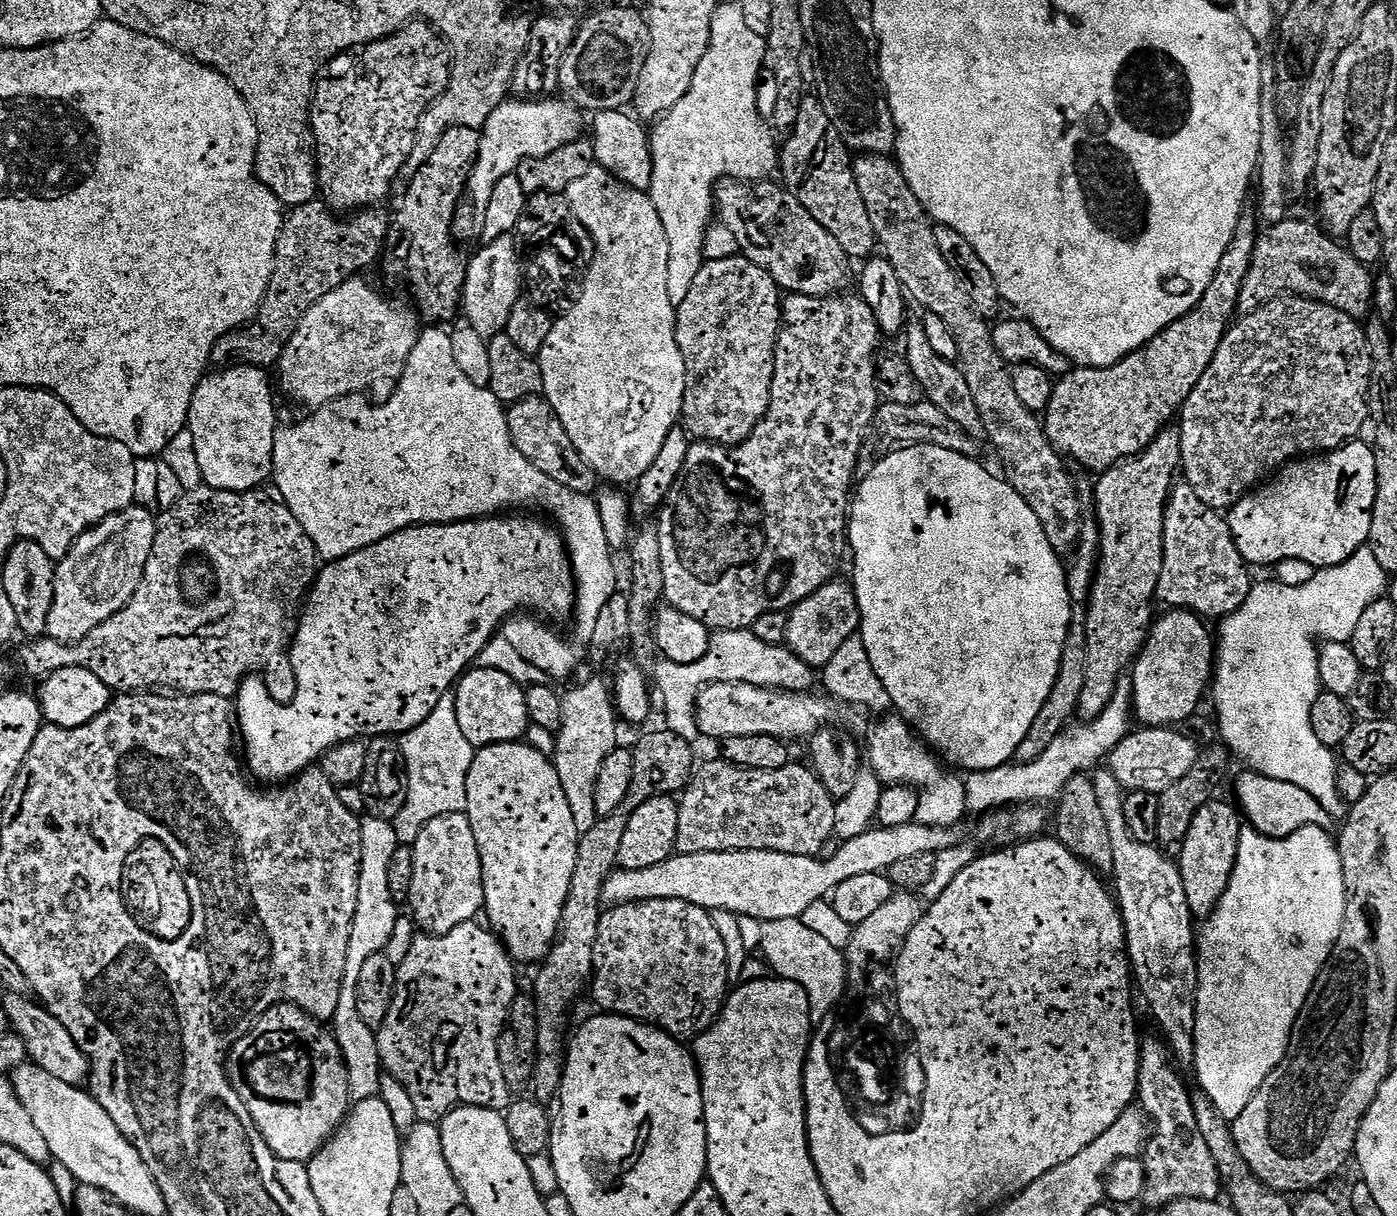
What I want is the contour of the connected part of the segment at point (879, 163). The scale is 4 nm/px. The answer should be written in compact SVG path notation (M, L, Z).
M866 152L853 159L852 169L858 182L858 194L862 194L862 202L866 202L866 211L870 213L870 222L876 231L879 247L894 266L894 274L898 274L898 278L903 282L905 293L913 301L916 299L924 312L938 314L938 318L942 318L942 322L946 322L946 326L952 332L960 355L958 367L966 378L966 386L970 386L974 394L974 406L978 406L978 414L984 423L984 436L992 443L992 448L1000 459L999 471L1003 479L1007 480L1012 489L1024 499L1026 506L1030 506L1030 510L1038 514L1038 522L1042 522L1042 530L1046 530L1046 538L1052 543L1052 547L1063 550L1068 543L1071 545L1077 539L1078 529L1082 524L1080 500L1076 497L1076 490L1068 478L1067 470L1064 469L1065 457L1061 456L1056 447L1048 441L1041 417L1035 412L1026 410L1018 394L1014 394L1011 367L998 354L998 346L992 336L989 321L976 311L972 297L962 283L957 269L952 268L950 262L946 262L942 250L938 250L938 238L933 221L924 211L922 202L918 202L914 190L910 190L899 164L891 155L875 156Z

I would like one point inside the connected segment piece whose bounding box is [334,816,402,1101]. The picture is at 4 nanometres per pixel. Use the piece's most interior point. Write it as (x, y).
(374, 923)

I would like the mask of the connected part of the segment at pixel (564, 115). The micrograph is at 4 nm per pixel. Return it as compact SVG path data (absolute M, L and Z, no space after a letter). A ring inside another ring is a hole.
M509 98L490 114L480 133L480 145L476 155L476 164L468 175L466 185L466 200L469 206L461 207L458 218L454 218L454 238L457 242L463 240L479 241L483 234L483 220L486 208L494 186L515 173L523 160L540 158L552 154L562 146L581 139L586 128L586 120L581 109L575 104L568 103L567 99L546 100L547 98Z

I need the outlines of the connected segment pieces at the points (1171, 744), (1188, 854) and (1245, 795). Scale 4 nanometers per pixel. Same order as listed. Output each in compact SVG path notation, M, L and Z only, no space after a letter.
M1144 726L1139 730L1141 732L1129 731L1128 736L1114 746L1114 750L1106 757L1106 767L1128 792L1165 792L1174 782L1178 782L1178 778L1190 771L1190 766L1194 766L1198 745L1172 726Z
M1210 799L1196 811L1184 843L1178 848L1182 886L1186 886L1186 902L1190 902L1190 910L1196 918L1212 915L1230 882L1238 858L1242 816L1235 803L1227 804L1220 799Z
M1244 770L1236 780L1234 800L1243 819L1263 836L1289 836L1306 826L1318 826L1329 834L1335 833L1338 828L1337 821L1326 810L1322 810L1314 794L1306 794L1302 786L1294 786L1294 782L1282 782L1275 776Z

